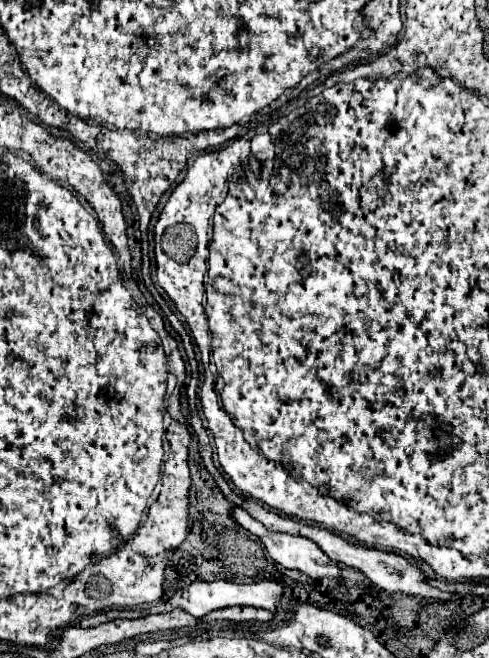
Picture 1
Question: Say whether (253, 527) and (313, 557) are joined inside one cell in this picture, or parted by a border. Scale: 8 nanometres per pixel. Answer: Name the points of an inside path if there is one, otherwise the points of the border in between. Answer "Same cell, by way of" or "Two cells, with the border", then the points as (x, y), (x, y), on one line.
Same cell, by way of (280, 552)

